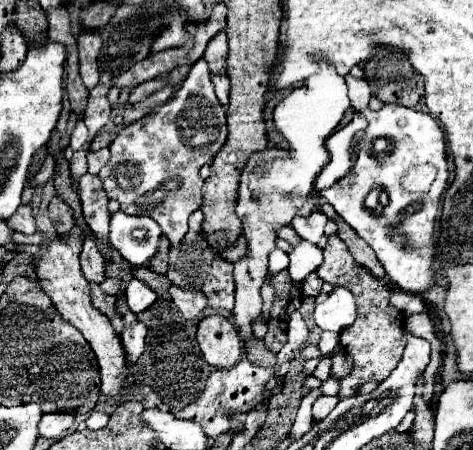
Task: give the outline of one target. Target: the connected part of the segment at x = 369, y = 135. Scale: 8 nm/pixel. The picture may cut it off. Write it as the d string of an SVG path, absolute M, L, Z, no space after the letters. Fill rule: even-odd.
M395 103L383 105L367 119L369 125L353 169L335 185L323 189L321 197L369 243L399 289L421 293L435 283L435 269L431 265L435 253L433 225L449 177L443 129L431 115ZM377 185L389 195L389 205L379 215L363 205L369 191Z

